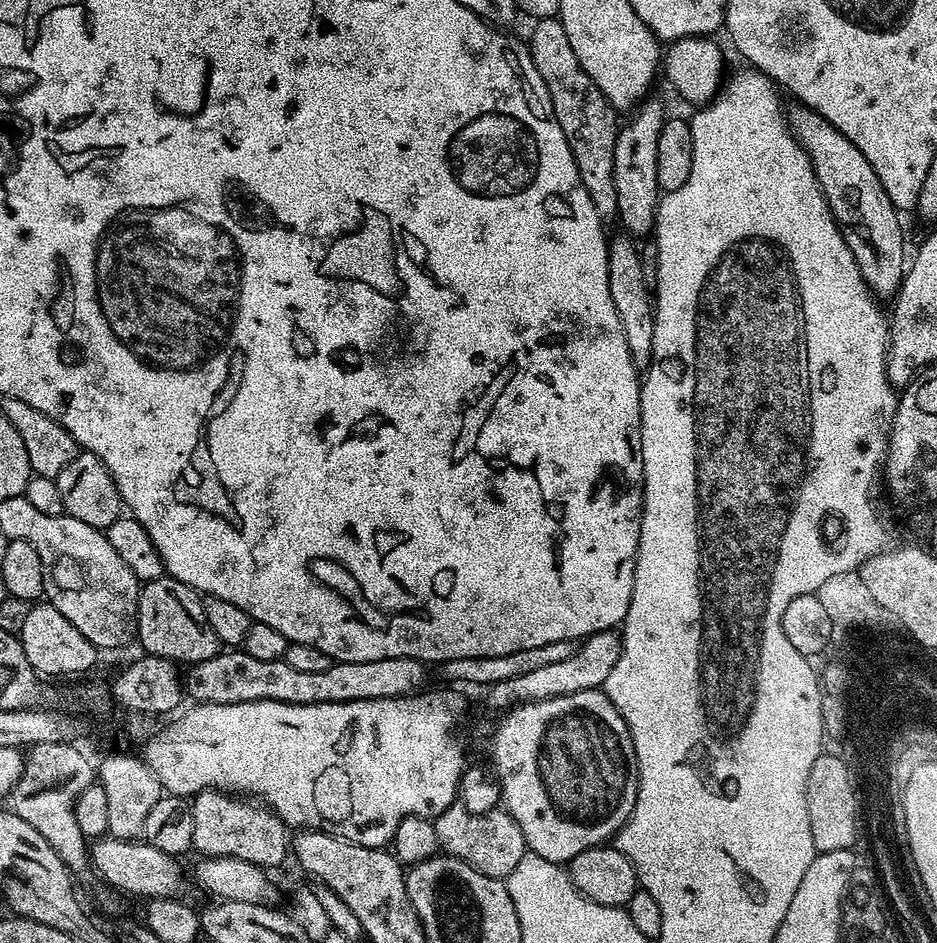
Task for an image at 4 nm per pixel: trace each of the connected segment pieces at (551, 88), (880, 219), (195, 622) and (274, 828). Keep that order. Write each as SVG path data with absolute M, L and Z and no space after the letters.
M560 19L536 20L533 25L532 37L527 37L526 43L534 70L538 70L550 94L552 112L558 126L562 126L562 134L566 134L566 142L570 146L570 154L574 154L574 166L578 166L582 186L586 186L586 194L590 194L590 202L594 202L594 210L598 210L601 221L608 222L608 219L616 216L618 206L618 190L614 190L617 109L613 108L606 94L594 86L590 74L582 70L582 62L578 62L570 46L570 38L566 38L566 26L562 26Z
M797 103L793 112L789 111L786 123L796 141L804 147L812 159L812 169L820 183L822 194L832 211L832 217L840 225L846 246L858 262L858 270L873 297L895 297L904 281L906 256L904 260L904 232L900 229L901 217L895 206L886 198L874 166L866 162L862 150L850 142L826 118L822 118L813 108Z
M167 574L155 576L153 580L147 581L139 589L134 619L134 632L137 637L140 635L140 644L144 647L143 651L147 655L166 658L180 666L191 666L198 662L206 662L210 658L217 656L222 650L222 645L218 634L214 634L214 630L210 630L210 626L205 624L197 613L195 616L188 609L188 604L184 601L184 595L186 595L184 585L179 584L177 580Z
M208 788L191 797L192 817L194 818L194 838L192 848L200 851L201 857L238 858L265 870L273 870L290 856L290 829L267 804L245 798L239 794L222 792L219 788Z

